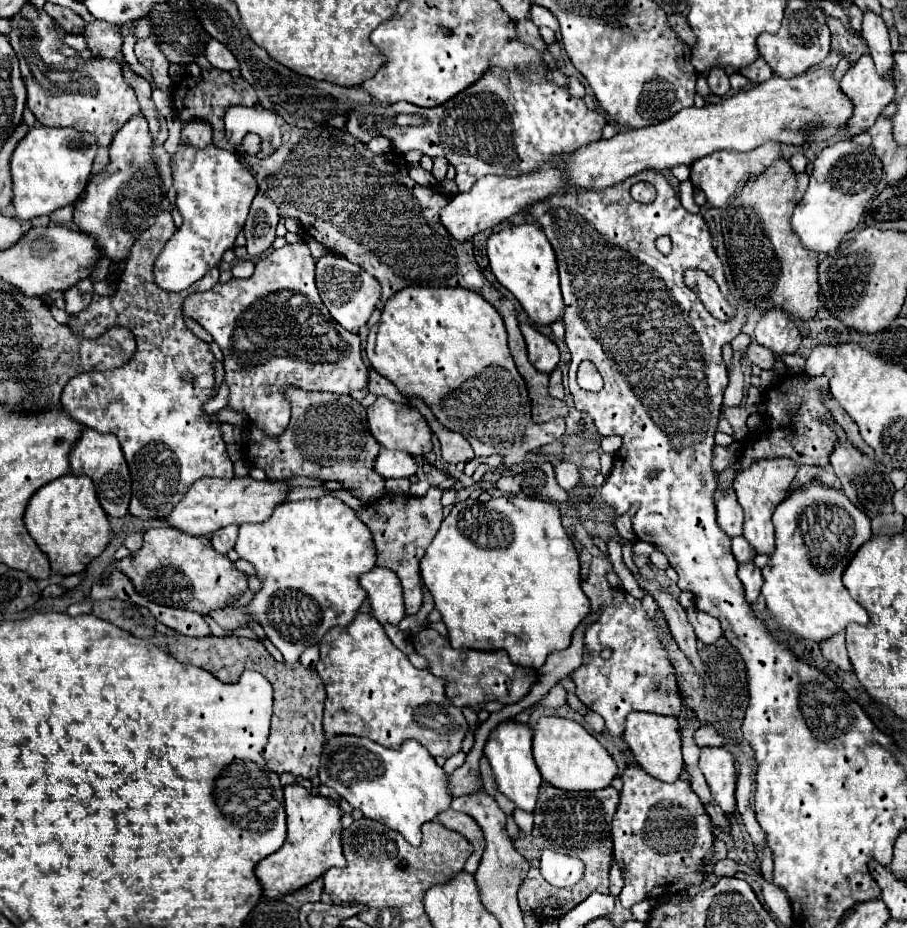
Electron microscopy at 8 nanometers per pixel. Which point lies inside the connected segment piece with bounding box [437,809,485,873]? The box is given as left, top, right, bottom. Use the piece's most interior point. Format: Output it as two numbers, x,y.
459,822

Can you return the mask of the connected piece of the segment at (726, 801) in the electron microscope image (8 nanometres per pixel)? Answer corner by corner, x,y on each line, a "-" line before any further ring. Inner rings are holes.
705,747
701,749
699,769
711,789
713,803
723,809
725,815
735,811
735,757
725,747

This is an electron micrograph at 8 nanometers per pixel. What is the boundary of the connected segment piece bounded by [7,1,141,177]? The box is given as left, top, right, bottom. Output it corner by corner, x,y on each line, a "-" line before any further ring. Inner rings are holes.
29,1
21,7
21,13
17,13
9,19
9,23
11,23
11,31
9,31
7,39
19,57
21,77
27,87
27,107
31,109
35,119
45,127
73,127
77,131
93,133
93,137
97,139
97,157
95,157
95,163
91,169
91,177
99,175
105,169
105,165
109,163
109,145
113,141
113,135
125,125
125,121
129,121
133,115
137,115
141,111
135,91
125,83
125,79
121,75
121,65
111,59
85,61
85,59
73,59
73,57
63,55
59,49
65,47
63,39
69,33
53,17
49,17
45,13
45,9
39,9
35,5
31,5

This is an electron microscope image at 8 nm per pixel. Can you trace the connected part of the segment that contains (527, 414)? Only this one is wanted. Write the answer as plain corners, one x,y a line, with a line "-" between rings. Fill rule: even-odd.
461,287
397,291
383,305
375,351
367,357
399,393
421,397
445,429
463,435
475,455
505,455
503,467
511,469
541,447
541,423
533,421
529,391
507,347
503,319
481,295

